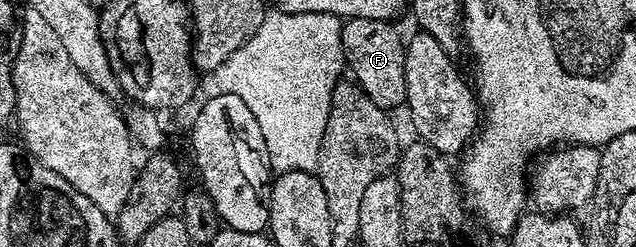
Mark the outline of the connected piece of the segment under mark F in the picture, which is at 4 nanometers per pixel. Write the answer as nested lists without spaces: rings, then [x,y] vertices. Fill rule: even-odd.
[[[350,18],[341,25],[340,39],[344,49],[347,69],[352,70],[351,77],[356,85],[386,112],[392,112],[395,106],[403,107],[408,100],[406,76],[404,75],[405,39],[400,39],[398,31],[388,20],[370,20],[369,18]]]

